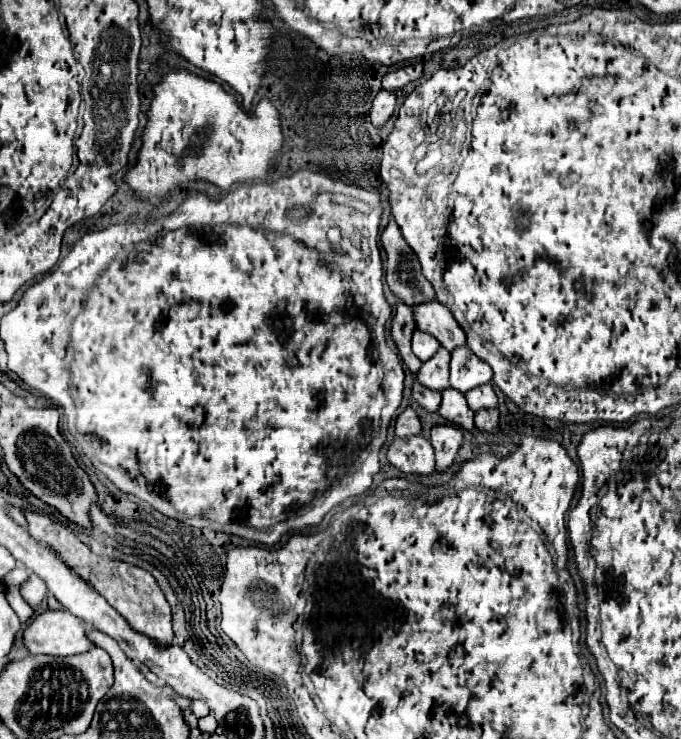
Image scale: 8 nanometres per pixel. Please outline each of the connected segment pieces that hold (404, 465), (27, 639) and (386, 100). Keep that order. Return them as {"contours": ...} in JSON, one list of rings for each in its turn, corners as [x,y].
{"contours":[[[[399,436],[393,438],[393,442],[387,448],[387,460],[399,468],[405,474],[431,474],[435,470],[435,454],[433,454],[433,446],[429,440],[425,440],[423,436],[409,436],[405,440],[401,440]]],[[[65,608],[43,610],[25,624],[23,646],[31,654],[71,656],[93,648],[85,636],[85,624]]],[[[381,88],[379,94],[373,100],[373,106],[371,106],[371,122],[373,122],[373,126],[381,128],[391,118],[391,114],[395,112],[395,106],[397,106],[395,92]]]]}

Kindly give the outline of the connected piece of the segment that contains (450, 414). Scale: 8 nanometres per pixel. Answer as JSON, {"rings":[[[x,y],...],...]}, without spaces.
{"rings":[[[445,388],[445,392],[441,392],[439,414],[461,428],[469,428],[469,430],[475,428],[473,410],[465,404],[465,396],[461,396],[461,392],[453,392],[453,388]]]}

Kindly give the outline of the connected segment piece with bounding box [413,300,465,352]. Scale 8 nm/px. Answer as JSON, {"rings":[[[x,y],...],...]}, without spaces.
{"rings":[[[431,300],[429,304],[417,304],[417,308],[413,308],[413,320],[417,320],[419,330],[435,336],[449,352],[465,344],[465,332],[459,328],[453,314],[437,300]]]}

